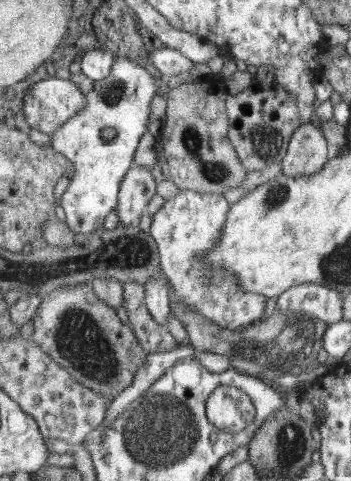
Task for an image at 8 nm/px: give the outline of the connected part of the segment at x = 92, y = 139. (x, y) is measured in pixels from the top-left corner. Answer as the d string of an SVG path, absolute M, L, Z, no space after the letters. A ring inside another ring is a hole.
M120 58L113 64L111 74L104 80L94 81L94 89L84 95L86 107L50 136L50 146L72 160L77 168L70 185L60 199L66 221L76 234L88 234L98 230L108 218L108 214L118 208L119 188L131 170L140 141L148 130L150 104L158 90L157 78L146 68L135 64L130 58Z

